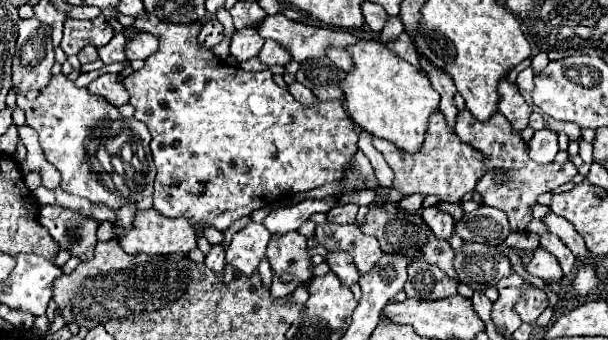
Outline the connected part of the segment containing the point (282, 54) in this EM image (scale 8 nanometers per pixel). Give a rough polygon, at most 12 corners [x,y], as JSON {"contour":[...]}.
{"contour":[[266,41],[258,59],[266,67],[290,63],[290,53]]}

